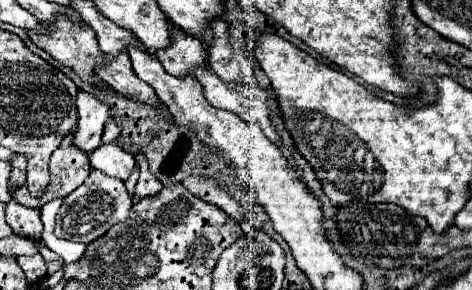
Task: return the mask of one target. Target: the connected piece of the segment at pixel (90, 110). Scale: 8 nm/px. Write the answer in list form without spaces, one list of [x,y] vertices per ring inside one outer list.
[[[79,90],[77,94],[77,112],[79,112],[79,122],[75,130],[73,144],[81,148],[83,152],[91,154],[101,144],[103,128],[109,120],[109,106],[103,104],[95,94]]]

